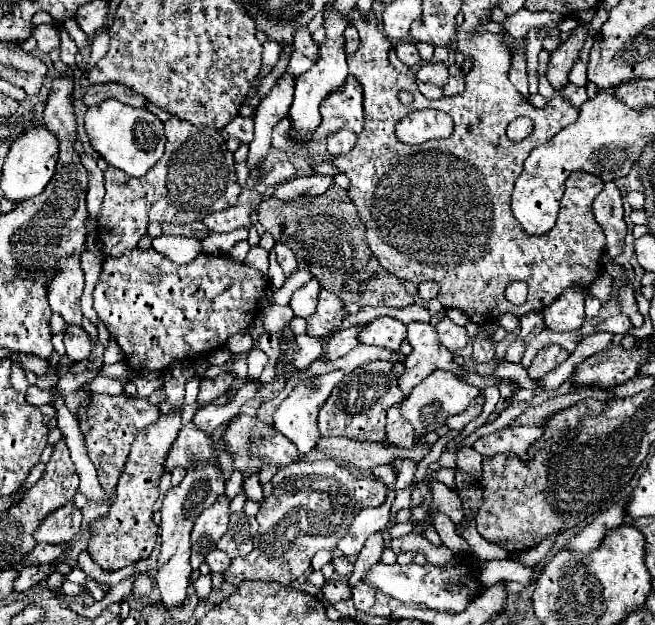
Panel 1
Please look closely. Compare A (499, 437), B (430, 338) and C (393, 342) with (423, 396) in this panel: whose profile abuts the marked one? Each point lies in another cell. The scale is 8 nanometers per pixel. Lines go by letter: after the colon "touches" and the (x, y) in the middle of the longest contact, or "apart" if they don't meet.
A: apart
B: touches (430, 374)
C: apart

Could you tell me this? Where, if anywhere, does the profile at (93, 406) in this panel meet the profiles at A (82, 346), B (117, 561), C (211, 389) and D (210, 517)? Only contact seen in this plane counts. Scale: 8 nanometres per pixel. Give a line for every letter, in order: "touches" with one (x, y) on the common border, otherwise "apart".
A: apart
B: touches (129, 451)
C: apart
D: apart

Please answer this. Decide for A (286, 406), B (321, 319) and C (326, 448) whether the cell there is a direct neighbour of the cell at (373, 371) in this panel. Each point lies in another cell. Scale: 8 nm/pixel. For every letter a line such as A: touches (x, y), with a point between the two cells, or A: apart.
A: touches (322, 406)
B: apart
C: touches (352, 438)

